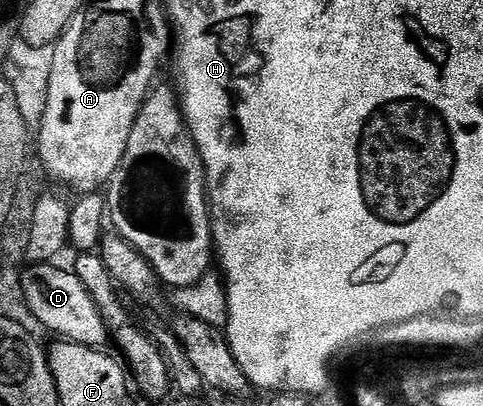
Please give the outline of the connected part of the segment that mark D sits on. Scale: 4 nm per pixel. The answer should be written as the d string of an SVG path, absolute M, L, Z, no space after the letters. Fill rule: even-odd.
M53 262L36 263L23 270L25 310L28 309L34 314L34 319L40 326L47 327L52 334L58 335L54 337L61 337L63 340L79 343L85 347L101 348L106 335L108 339L108 323L92 301L89 286L86 283L82 284L80 276L54 266L58 265Z

